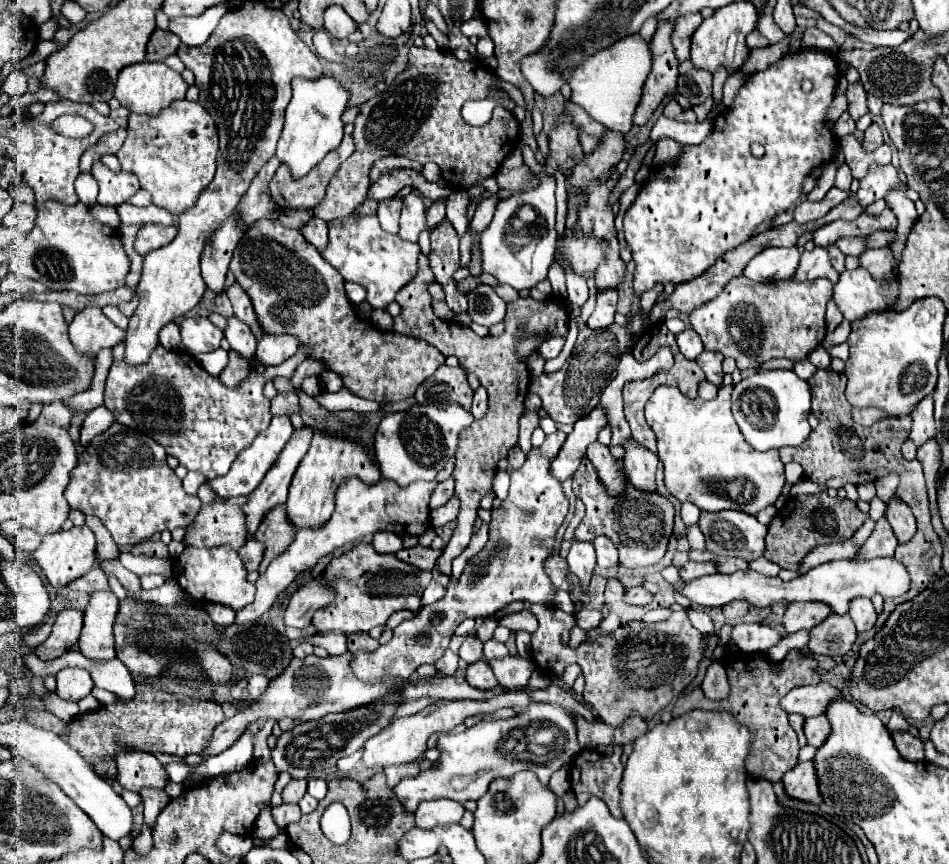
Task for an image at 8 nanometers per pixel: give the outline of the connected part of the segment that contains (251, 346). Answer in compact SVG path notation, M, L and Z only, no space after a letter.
M229 318L227 320L227 328L225 328L225 338L231 344L231 350L237 352L241 358L245 358L251 368L255 362L255 348L257 348L257 340L253 336L253 332L249 330L249 326L245 322L241 322L239 318Z

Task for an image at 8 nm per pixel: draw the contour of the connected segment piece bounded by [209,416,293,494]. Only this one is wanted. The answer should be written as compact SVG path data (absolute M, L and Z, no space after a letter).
M281 416L281 418L273 418L269 428L265 432L261 432L253 444L249 448L245 448L243 452L239 452L239 456L235 458L231 470L225 474L225 476L219 476L215 480L209 480L211 488L217 492L217 494L251 494L259 484L261 480L265 478L265 474L269 472L269 468L275 464L279 452L283 450L283 446L289 442L293 434L293 426L291 426L291 420L287 416Z

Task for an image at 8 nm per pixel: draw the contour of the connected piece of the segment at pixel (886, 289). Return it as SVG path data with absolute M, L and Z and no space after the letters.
M863 268L845 270L833 288L833 298L845 320L857 322L871 312L891 312L895 310L895 300L899 300L899 278L889 278L893 282L877 282Z

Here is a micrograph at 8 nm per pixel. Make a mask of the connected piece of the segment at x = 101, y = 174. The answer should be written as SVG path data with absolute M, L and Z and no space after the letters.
M99 162L99 164L95 164L91 174L99 184L97 204L101 204L101 206L115 206L117 208L119 204L125 204L139 190L139 180L131 172L121 170L119 174L115 174Z

